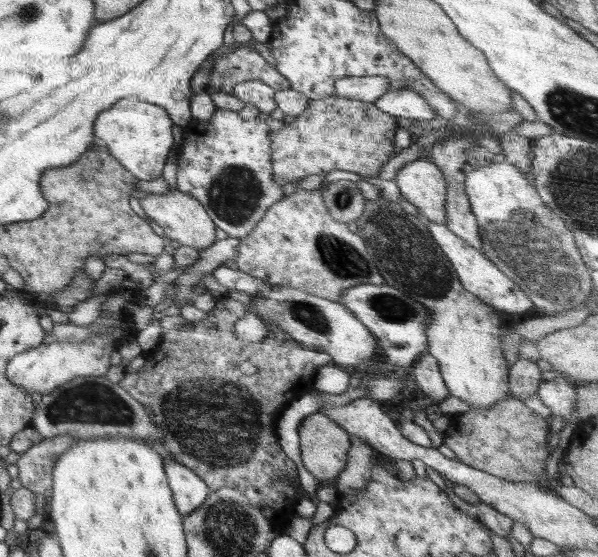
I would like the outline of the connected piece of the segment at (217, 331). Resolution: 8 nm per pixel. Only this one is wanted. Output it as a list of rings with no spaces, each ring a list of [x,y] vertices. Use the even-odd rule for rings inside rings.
[[[219,298],[219,309],[215,307],[213,313],[207,313],[207,318],[201,322],[193,322],[189,325],[183,326],[179,330],[168,330],[162,334],[160,342],[155,348],[145,354],[145,363],[139,369],[135,371],[127,371],[124,378],[119,381],[119,385],[133,397],[139,403],[142,403],[146,409],[149,410],[149,414],[152,420],[156,423],[156,426],[163,431],[164,437],[161,439],[163,447],[167,450],[166,461],[169,462],[179,462],[185,467],[192,469],[203,481],[210,487],[210,491],[221,489],[222,487],[232,487],[238,489],[251,503],[255,511],[262,513],[269,524],[271,524],[278,533],[283,532],[289,527],[289,523],[293,521],[296,517],[296,505],[298,504],[298,499],[295,497],[296,486],[298,485],[299,477],[297,469],[295,467],[294,461],[287,457],[287,454],[281,449],[280,443],[278,442],[278,435],[276,434],[276,425],[278,424],[278,419],[283,411],[283,409],[295,401],[297,397],[305,394],[309,394],[311,391],[315,390],[314,383],[316,382],[316,375],[318,374],[318,369],[320,367],[329,365],[333,363],[333,358],[325,353],[323,350],[319,349],[309,349],[307,346],[303,346],[297,340],[294,340],[288,333],[285,333],[279,326],[275,324],[269,324],[265,322],[265,326],[268,329],[267,337],[262,339],[257,344],[251,344],[251,351],[243,351],[241,347],[243,344],[239,345],[233,337],[233,325],[237,322],[237,319],[241,320],[241,317],[245,317],[247,313],[245,305],[243,303],[237,303],[232,299],[225,299],[225,301],[220,301]],[[227,341],[231,341],[235,347],[229,347]],[[244,361],[250,361],[253,365],[257,365],[256,374],[244,374],[240,370],[240,365]]]

